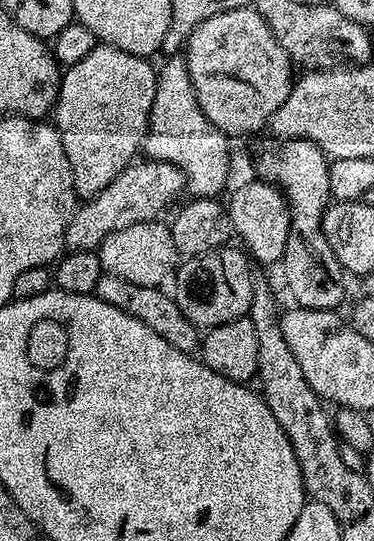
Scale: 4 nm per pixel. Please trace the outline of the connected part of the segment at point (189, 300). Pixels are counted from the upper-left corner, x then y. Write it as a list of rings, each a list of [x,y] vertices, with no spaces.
[[[232,247],[215,248],[201,256],[189,256],[174,273],[174,281],[176,280],[174,295],[178,302],[178,310],[182,310],[182,314],[186,314],[186,318],[190,318],[190,322],[194,322],[196,327],[201,330],[217,328],[226,322],[234,322],[238,318],[247,316],[252,305],[253,265],[239,247],[236,247],[237,249]]]

